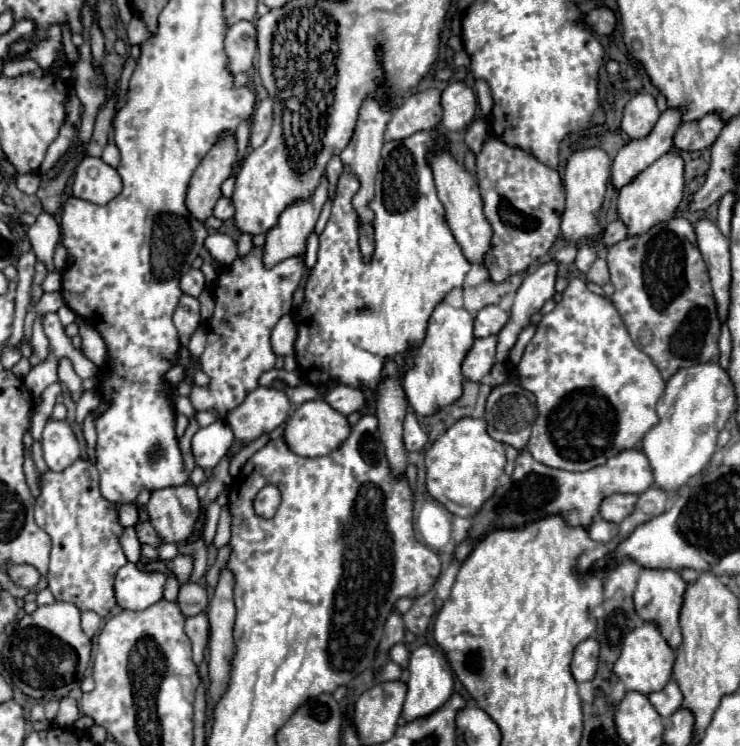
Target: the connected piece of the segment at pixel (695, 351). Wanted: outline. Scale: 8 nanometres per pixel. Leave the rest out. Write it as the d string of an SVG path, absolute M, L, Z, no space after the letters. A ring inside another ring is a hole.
M674 217L668 223L654 227L644 237L628 237L612 245L606 253L606 263L610 271L610 283L616 289L610 301L624 319L626 329L636 347L652 359L652 363L660 369L664 381L668 381L678 369L718 361L720 319L716 315L716 303L712 297L708 269L698 251L696 233L688 219Z

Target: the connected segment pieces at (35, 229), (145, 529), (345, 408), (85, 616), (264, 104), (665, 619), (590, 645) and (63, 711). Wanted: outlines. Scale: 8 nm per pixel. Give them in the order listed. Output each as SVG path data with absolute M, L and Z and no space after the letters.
M40 213L36 223L28 229L28 239L32 245L32 251L36 253L36 259L42 261L48 271L54 271L52 255L56 245L60 243L60 225L50 213Z
M148 521L146 523L136 523L136 533L138 533L140 543L148 543L152 547L158 547L162 543L160 537L156 537L156 531L152 529L152 525Z
M338 385L338 387L330 389L324 399L344 415L350 415L354 411L364 409L364 393L362 393L362 389L350 387L350 385Z
M84 611L82 613L82 629L88 637L94 637L100 629L100 617L94 611Z
M264 99L264 101L258 101L252 117L252 125L250 125L250 145L254 149L266 141L270 127L272 127L272 101Z
M642 569L640 577L638 577L638 585L634 591L634 605L636 605L636 613L640 615L642 621L652 621L662 637L668 641L668 645L676 651L682 643L682 633L680 633L680 605L682 605L682 597L684 597L684 589L686 583L682 581L678 571L672 569Z
M586 639L576 645L574 649L574 659L572 659L572 675L578 683L582 681L592 681L598 665L598 641L596 639Z
M70 697L60 699L60 709L58 709L56 723L58 723L60 727L68 727L68 725L72 725L78 717L80 717L80 711L78 711L76 701L70 699Z

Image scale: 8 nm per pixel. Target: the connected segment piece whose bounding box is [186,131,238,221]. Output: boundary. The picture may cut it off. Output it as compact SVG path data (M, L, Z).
M226 131L218 137L216 145L208 151L192 175L186 207L196 219L206 221L212 215L216 201L222 197L220 187L234 173L236 159L236 135Z

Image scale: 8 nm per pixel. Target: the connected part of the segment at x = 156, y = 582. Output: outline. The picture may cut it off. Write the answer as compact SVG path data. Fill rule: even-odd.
M126 563L116 573L116 583L114 583L116 601L122 609L144 611L162 599L164 583L166 583L164 573L142 571L134 563Z

